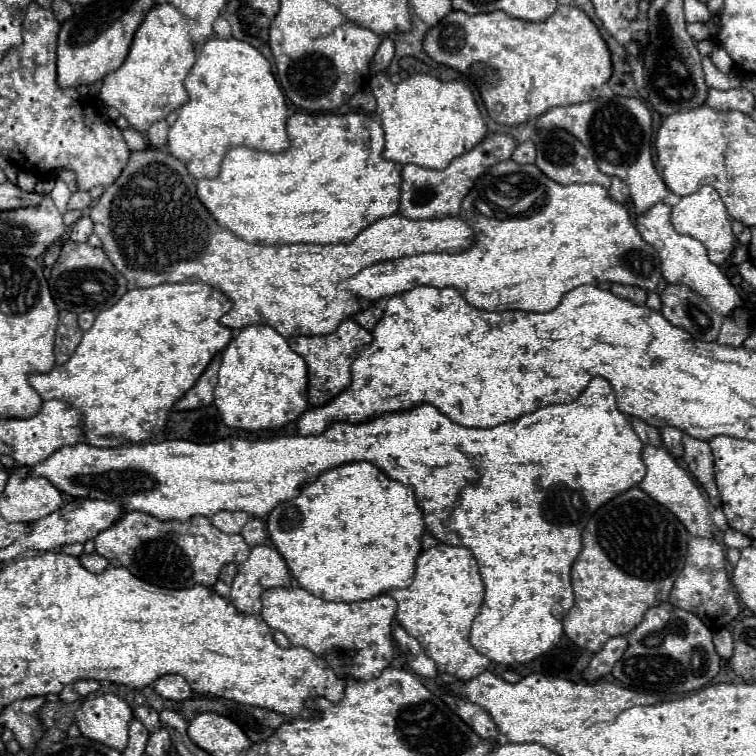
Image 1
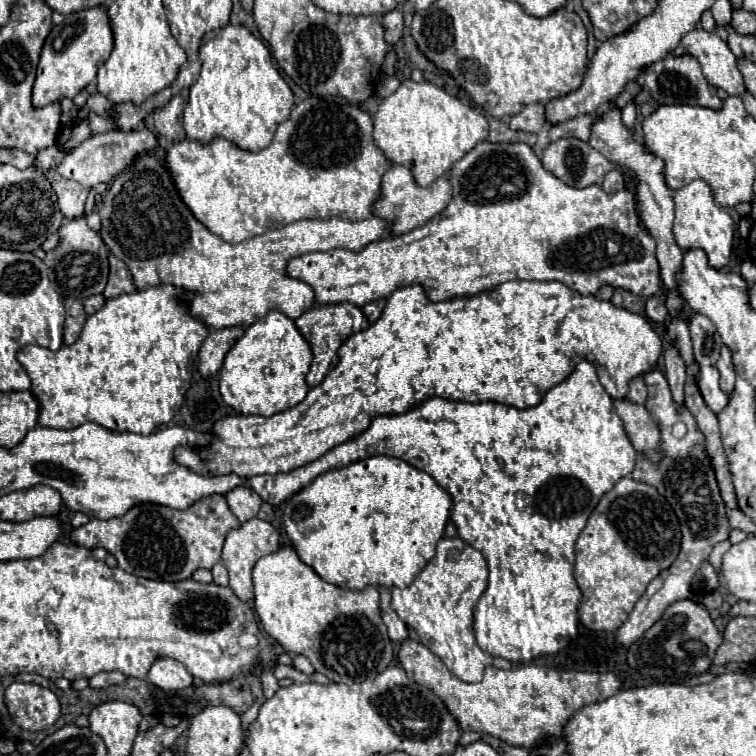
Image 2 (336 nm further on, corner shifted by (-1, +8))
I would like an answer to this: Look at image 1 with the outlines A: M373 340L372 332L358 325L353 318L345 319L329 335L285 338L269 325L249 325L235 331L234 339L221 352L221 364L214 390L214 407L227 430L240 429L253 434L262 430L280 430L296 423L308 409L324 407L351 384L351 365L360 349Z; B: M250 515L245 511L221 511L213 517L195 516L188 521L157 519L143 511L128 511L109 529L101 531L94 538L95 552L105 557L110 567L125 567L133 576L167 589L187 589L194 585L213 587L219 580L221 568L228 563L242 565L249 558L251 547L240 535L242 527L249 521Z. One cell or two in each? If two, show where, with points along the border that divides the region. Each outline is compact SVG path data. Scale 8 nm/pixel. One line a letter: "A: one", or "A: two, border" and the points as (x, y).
A: two, border (288, 338), (287, 343), (304, 360), (307, 368), (306, 395), (310, 408)
B: two, border (210, 518), (209, 520), (222, 532), (239, 534)

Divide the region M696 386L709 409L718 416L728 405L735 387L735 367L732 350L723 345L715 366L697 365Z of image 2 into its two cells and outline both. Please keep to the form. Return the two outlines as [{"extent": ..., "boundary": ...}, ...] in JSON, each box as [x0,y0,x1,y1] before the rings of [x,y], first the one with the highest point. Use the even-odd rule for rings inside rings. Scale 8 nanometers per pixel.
[{"extent":[715,345,735,396],"boundary":[[[723,345],[718,362],[715,364],[720,373],[720,386],[723,391],[731,396],[735,387],[735,367],[732,358],[732,350]]]},{"extent":[696,365,729,416],"boundary":[[[697,365],[696,386],[709,409],[718,416],[728,405],[729,395],[720,386],[720,373],[716,366]]]}]

